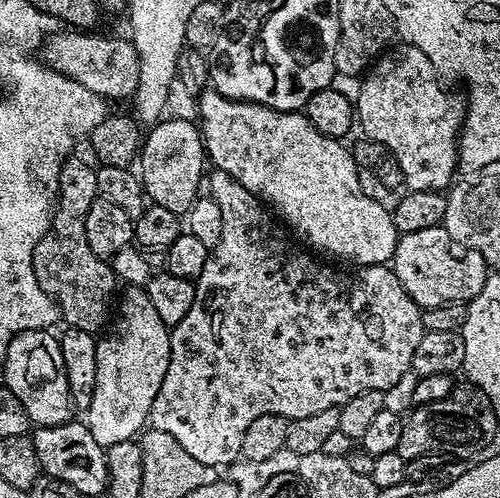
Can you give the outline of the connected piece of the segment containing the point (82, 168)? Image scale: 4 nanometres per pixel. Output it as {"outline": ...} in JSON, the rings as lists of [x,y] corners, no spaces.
{"outline":[[[67,159],[60,170],[54,216],[50,219],[50,229],[32,254],[32,266],[36,282],[40,282],[40,290],[54,299],[61,319],[67,320],[65,323],[71,328],[97,333],[98,327],[102,323],[105,325],[111,315],[116,277],[107,261],[92,254],[92,246],[88,246],[88,234],[84,234],[88,206],[99,199],[96,171],[84,161],[74,159]]]}

